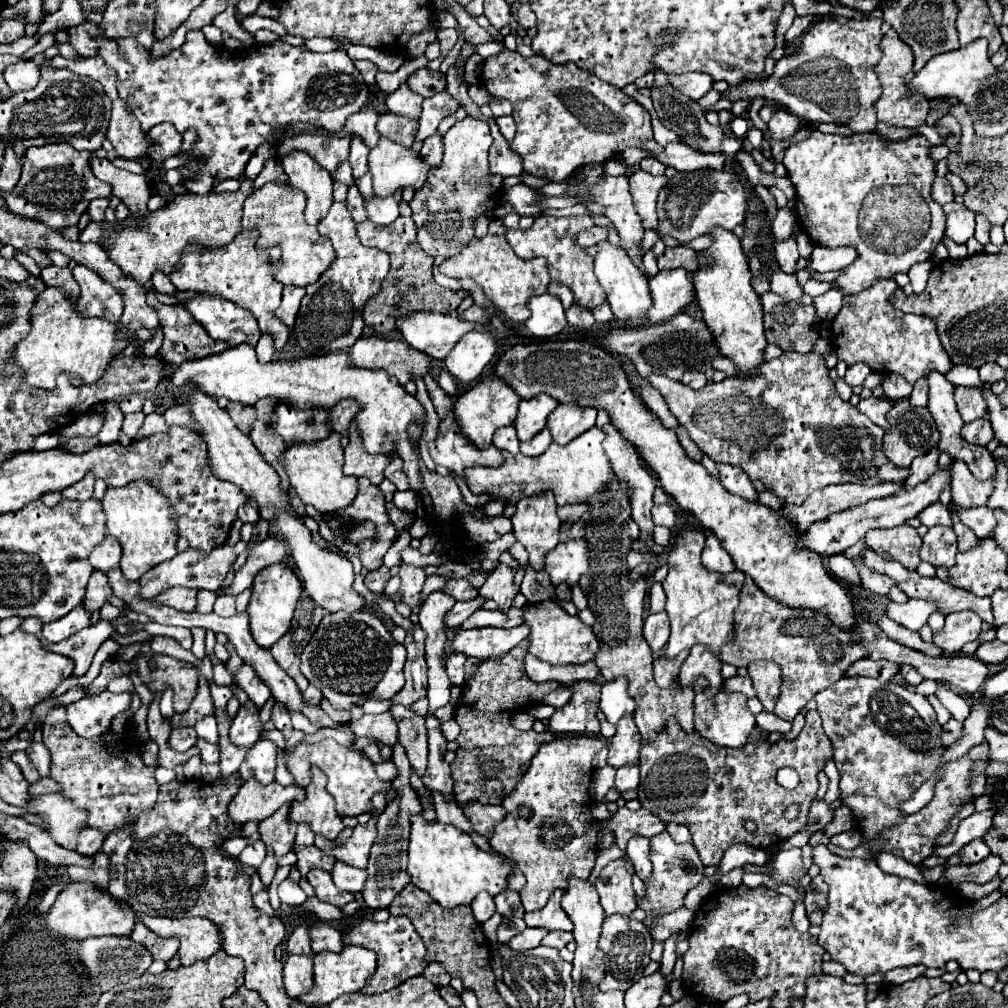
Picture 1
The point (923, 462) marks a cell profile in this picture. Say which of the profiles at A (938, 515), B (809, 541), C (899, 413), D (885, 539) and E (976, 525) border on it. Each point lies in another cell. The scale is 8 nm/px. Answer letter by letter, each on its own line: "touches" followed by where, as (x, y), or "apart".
A: apart
B: touches (922, 481)
C: touches (921, 454)
D: apart
E: apart

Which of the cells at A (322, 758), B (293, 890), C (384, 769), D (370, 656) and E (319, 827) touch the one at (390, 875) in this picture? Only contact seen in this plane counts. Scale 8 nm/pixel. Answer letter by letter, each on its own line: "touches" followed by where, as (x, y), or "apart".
A: touches (394, 792)
B: apart
C: touches (397, 770)
D: apart
E: apart

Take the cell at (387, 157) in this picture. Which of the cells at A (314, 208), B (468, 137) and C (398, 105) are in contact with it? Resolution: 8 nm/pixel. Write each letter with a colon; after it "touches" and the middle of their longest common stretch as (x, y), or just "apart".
A: apart
B: touches (426, 180)
C: apart

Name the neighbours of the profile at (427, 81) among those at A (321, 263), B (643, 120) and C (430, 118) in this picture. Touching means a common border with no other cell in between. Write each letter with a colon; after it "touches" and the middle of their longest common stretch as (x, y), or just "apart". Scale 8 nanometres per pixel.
A: apart
B: apart
C: touches (434, 95)

